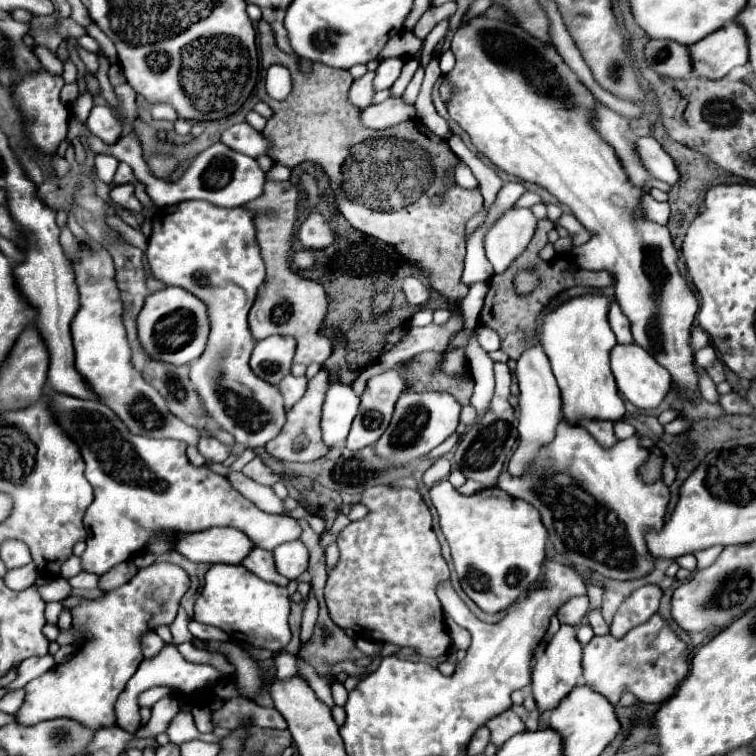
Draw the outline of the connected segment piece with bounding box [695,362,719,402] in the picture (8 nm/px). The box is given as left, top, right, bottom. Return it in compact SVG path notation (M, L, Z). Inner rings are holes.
M695 362L695 368L697 368L697 378L699 378L699 392L701 392L701 396L707 400L707 402L717 402L717 390L715 390L715 384L713 384L713 380L709 378L709 374L703 370L703 368L699 368L697 366L697 362Z

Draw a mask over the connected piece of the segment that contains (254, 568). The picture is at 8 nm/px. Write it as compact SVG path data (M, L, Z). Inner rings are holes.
M253 548L241 562L241 566L245 566L249 572L257 574L259 578L267 580L267 582L275 582L275 584L281 584L281 586L287 586L287 578L279 576L275 572L275 566L273 566L273 556L271 552L267 550L261 550L261 548Z

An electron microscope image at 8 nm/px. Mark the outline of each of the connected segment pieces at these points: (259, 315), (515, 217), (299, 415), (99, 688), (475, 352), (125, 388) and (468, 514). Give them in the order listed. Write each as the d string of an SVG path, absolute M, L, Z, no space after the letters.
M269 180L267 182L267 192L259 198L259 200L253 200L251 204L245 204L245 208L251 208L255 210L255 224L257 224L257 242L261 246L261 256L265 260L265 268L267 268L267 278L263 282L263 286L259 288L257 292L257 298L255 298L255 304L249 312L249 328L251 328L251 334L255 336L255 340L263 340L267 336L273 336L273 334L279 334L279 336L293 336L297 340L297 354L295 354L295 362L301 362L305 366L309 366L311 362L317 362L317 364L323 364L331 352L333 352L333 340L329 340L327 336L319 334L319 328L325 320L325 314L327 314L327 292L325 288L315 282L315 280L309 280L309 278L303 278L299 274L295 274L291 270L291 252L293 252L293 234L295 234L295 222L297 222L297 200L299 200L299 186L285 180L285 182L273 182Z
M507 208L485 232L485 256L495 272L503 272L529 244L537 218L529 208Z
M321 368L309 380L305 396L293 408L287 410L287 424L283 426L283 432L265 446L271 456L275 456L277 460L283 460L283 462L313 462L313 460L317 460L329 452L329 446L323 442L321 428L319 428L321 406L325 402L325 392L327 392L329 384L331 384L331 378L329 378L329 372L325 368Z
M155 562L147 568L139 568L137 574L123 586L105 592L103 596L93 599L84 599L77 606L71 608L73 612L73 626L77 626L79 630L83 630L87 636L79 648L79 652L75 654L73 662L55 666L51 670L47 670L43 676L31 680L25 690L27 690L27 700L23 704L23 708L17 712L17 722L21 724L37 724L43 720L55 720L55 718L69 718L69 720L77 720L79 724L91 728L91 730L99 730L99 728L109 728L115 726L115 702L119 698L119 694L123 692L125 684L129 682L129 678L137 672L143 654L141 654L141 638L147 632L157 630L159 626L171 626L171 622L177 616L177 608L179 608L179 600L183 598L183 594L189 590L189 576L183 568L169 564L169 562Z
M477 330L471 332L471 340L465 348L465 352L469 354L469 362L471 362L471 374L475 380L475 392L471 398L473 408L477 410L477 422L483 418L483 414L489 408L489 402L493 398L493 388L495 388L495 378L493 378L493 360L489 358L489 354L479 348L477 342Z
M93 244L93 250L81 248L81 262L73 266L81 296L81 308L71 324L75 346L75 370L87 380L87 386L99 402L107 404L133 434L151 438L175 438L197 444L199 430L173 416L165 398L143 380L131 364L131 346L123 324L123 302L115 284L115 268L109 252Z
M447 480L439 482L431 490L431 502L437 508L439 526L449 542L453 564L457 574L461 576L461 588L465 590L465 594L487 614L507 610L523 592L527 592L527 588L541 574L541 566L545 560L547 530L541 524L537 508L533 508L525 500L511 498L499 488L485 488L471 496L463 496L455 492L455 488Z

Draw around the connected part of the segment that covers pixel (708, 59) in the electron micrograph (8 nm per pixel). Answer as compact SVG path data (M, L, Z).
M731 22L691 48L691 60L695 64L695 76L719 80L735 66L743 66L749 60L747 34L737 22Z

